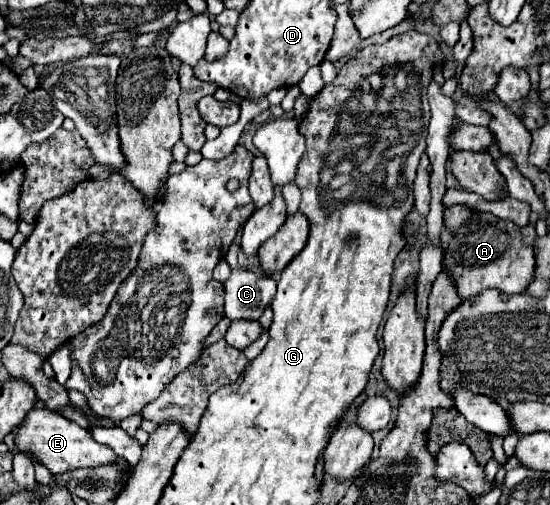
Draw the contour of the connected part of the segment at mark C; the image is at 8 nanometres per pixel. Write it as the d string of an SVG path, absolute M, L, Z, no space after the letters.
M242 233L236 235L232 247L226 253L226 261L232 267L230 279L224 283L226 317L260 317L276 293L276 281L272 277L264 277L238 267L236 257L240 251L240 237Z

